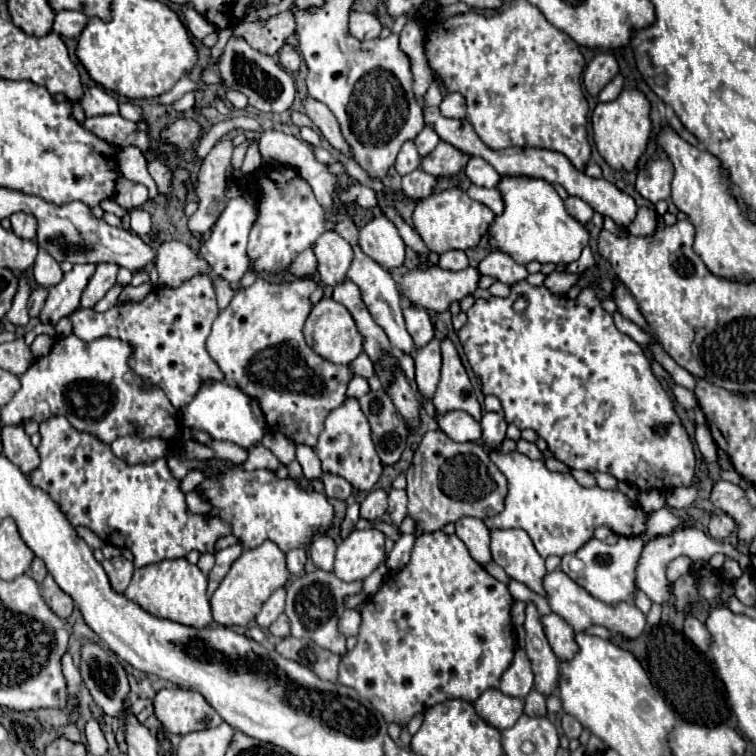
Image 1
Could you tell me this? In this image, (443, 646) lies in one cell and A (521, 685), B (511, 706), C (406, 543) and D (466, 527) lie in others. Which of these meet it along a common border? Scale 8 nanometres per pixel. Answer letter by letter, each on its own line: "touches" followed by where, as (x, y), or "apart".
A: touches (507, 668)
B: touches (483, 693)
C: touches (409, 558)
D: touches (467, 550)

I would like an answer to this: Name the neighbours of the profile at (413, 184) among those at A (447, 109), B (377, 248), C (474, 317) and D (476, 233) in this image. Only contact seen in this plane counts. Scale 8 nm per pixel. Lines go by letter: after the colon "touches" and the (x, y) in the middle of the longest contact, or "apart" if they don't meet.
A: apart
B: apart
C: apart
D: touches (425, 197)

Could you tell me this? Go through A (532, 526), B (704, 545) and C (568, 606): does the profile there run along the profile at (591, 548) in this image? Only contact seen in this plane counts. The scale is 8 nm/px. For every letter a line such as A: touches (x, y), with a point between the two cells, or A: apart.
A: touches (578, 549)
B: touches (637, 564)
C: touches (590, 593)

